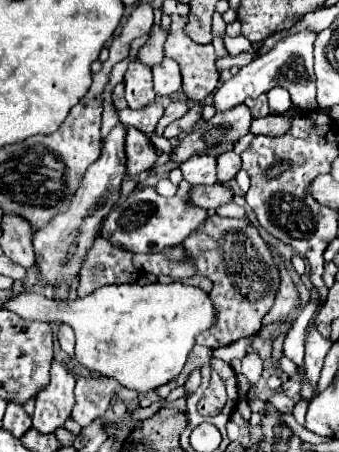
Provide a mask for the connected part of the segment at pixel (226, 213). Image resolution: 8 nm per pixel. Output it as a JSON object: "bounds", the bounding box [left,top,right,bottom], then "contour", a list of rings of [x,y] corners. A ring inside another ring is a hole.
{"bounds":[216,201,249,219],"contour":[[[233,201],[218,207],[216,214],[219,215],[219,217],[241,217],[241,219],[249,219],[249,217],[245,217],[245,215],[247,215],[245,209],[239,207],[239,205],[235,205]]]}

